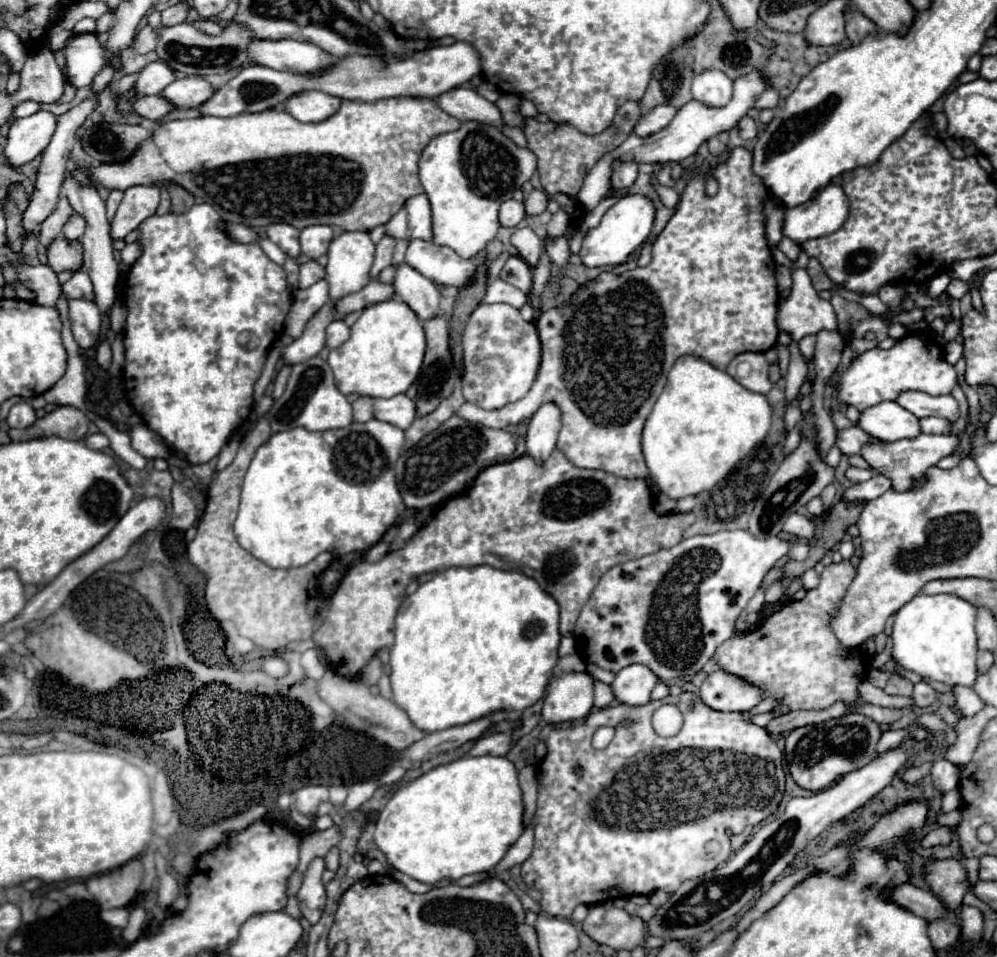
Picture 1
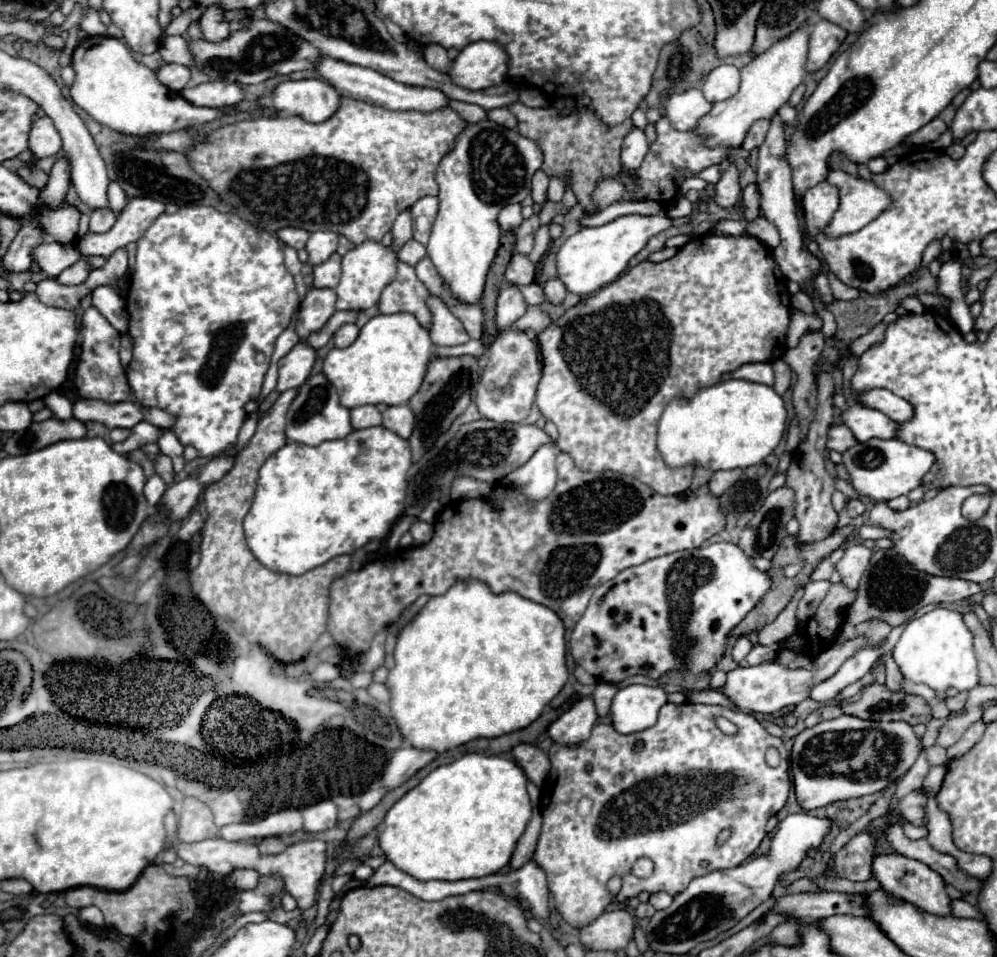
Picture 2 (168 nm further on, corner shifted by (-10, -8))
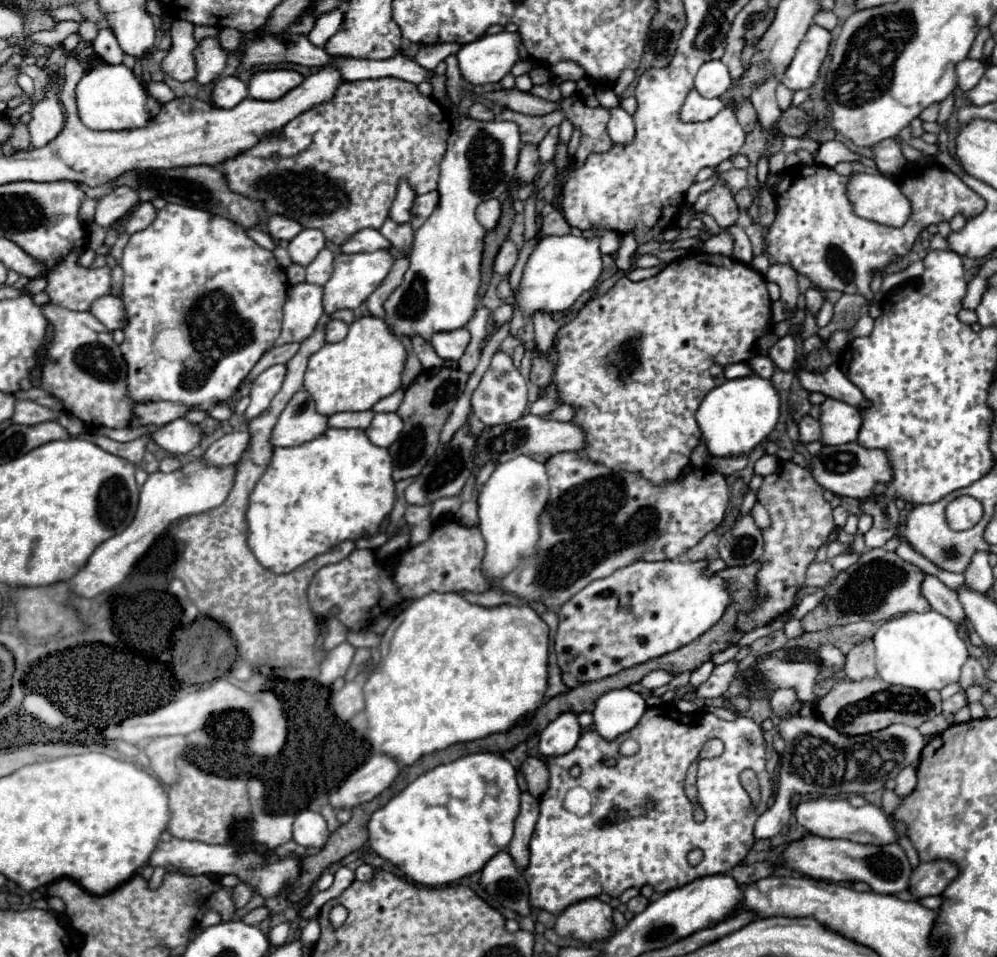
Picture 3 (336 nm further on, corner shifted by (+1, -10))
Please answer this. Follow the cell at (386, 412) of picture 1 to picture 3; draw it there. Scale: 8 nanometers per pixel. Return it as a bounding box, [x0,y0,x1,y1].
[365,412,401,448]

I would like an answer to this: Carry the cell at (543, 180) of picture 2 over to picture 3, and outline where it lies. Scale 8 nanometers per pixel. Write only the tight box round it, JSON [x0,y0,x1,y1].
[517,144,539,184]

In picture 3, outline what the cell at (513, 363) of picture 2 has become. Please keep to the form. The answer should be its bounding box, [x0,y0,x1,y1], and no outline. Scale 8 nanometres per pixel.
[473,352,527,426]

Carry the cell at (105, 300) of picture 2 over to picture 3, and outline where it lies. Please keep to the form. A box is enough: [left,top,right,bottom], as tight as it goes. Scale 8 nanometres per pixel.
[91,296,125,330]

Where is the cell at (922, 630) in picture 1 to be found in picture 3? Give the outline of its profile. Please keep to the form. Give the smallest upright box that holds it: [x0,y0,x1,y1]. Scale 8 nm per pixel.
[873,610,969,692]

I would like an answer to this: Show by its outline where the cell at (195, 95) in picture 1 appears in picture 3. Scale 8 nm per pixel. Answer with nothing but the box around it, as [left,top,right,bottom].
[211,76,247,108]

